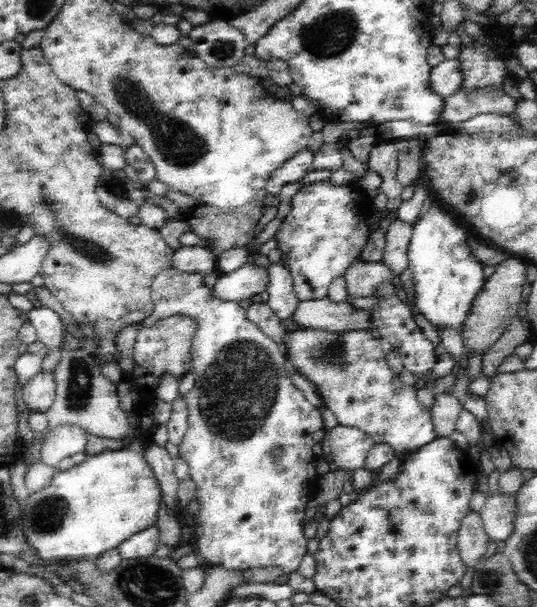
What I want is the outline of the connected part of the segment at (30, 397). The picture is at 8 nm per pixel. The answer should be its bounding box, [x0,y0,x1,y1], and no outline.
[20,371,56,412]

